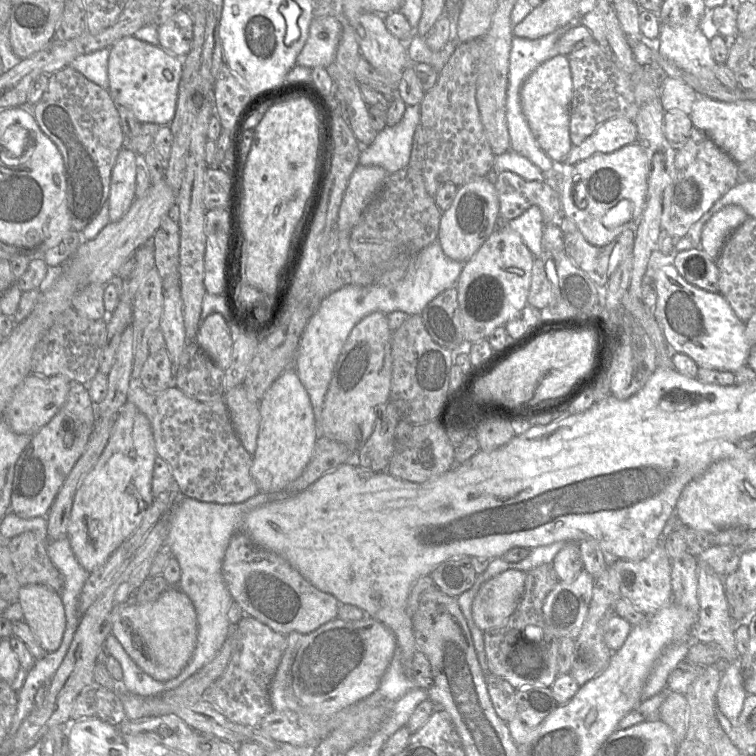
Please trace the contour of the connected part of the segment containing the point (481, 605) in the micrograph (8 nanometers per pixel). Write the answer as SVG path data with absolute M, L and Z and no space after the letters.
M507 570L485 582L472 603L475 624L483 632L505 624L524 592L526 573Z

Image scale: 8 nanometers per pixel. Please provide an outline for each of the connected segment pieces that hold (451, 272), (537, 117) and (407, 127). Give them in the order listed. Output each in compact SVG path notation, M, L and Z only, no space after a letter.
M438 240L429 244L412 258L403 277L392 283L369 286L347 285L324 298L309 319L297 349L294 369L308 392L318 437L325 397L333 371L353 327L373 312L384 314L403 311L408 315L420 315L425 306L444 290L455 286L464 263L446 256Z
M557 55L542 63L526 80L521 90L523 112L539 147L553 160L561 163L570 153L570 106L573 79L569 59Z
M408 105L402 119L394 126L386 126L379 131L374 142L369 146L363 146L359 156L359 165L363 166L380 166L394 173L408 166L414 133L420 122L420 105Z

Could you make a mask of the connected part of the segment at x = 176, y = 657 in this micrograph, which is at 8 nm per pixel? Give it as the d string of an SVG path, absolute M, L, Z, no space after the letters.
M170 587L148 603L127 602L116 613L111 631L137 665L159 681L175 678L185 668L195 651L197 632L195 607L178 587Z

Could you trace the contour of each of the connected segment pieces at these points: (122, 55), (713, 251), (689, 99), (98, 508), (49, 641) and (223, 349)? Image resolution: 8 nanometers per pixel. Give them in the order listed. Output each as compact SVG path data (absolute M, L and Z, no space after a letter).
M127 36L110 49L108 91L116 105L128 108L141 123L155 123L160 126L170 124L176 111L181 75L181 60L168 54L159 45Z
M729 205L714 214L703 228L701 245L707 255L715 260L728 238L728 236L740 225L749 215L738 205Z
M666 77L660 89L660 98L666 112L681 111L690 115L698 95L684 81L674 77Z
M127 401L117 414L104 451L77 489L71 509L66 537L89 573L102 566L141 524L154 500L151 485L157 456L149 419Z
M32 584L21 587L19 600L24 622L46 653L56 651L66 629L66 614L61 595L49 587Z
M211 313L201 323L195 341L223 371L232 353L231 328L220 313Z

